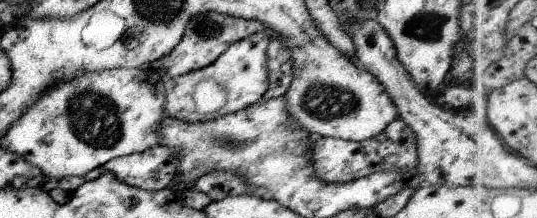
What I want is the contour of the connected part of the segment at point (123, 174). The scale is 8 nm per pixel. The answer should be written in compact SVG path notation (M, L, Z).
M154 145L149 149L143 150L139 153L132 153L128 156L119 156L110 159L105 162L102 166L90 170L81 177L64 177L58 180L58 188L69 193L73 192L77 186L80 186L83 182L94 180L101 174L112 173L119 181L125 182L126 184L138 187L139 189L155 191L164 188L172 177L177 174L179 170L179 156L176 154L175 148Z

